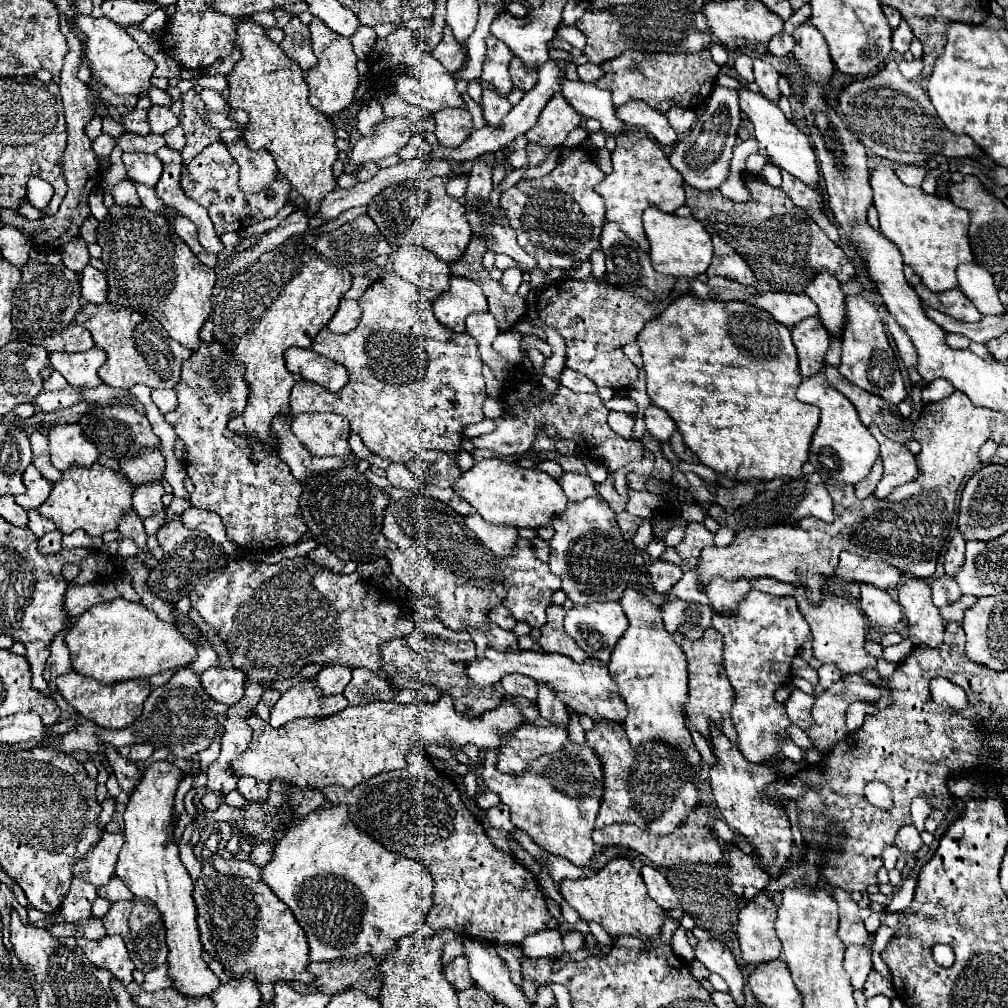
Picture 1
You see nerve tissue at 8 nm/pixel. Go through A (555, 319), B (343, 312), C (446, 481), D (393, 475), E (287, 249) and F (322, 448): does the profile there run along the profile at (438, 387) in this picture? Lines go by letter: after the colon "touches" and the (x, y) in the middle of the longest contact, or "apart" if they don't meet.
A: apart
B: touches (350, 330)
C: touches (431, 449)
D: touches (397, 462)
E: touches (289, 395)
F: touches (328, 412)

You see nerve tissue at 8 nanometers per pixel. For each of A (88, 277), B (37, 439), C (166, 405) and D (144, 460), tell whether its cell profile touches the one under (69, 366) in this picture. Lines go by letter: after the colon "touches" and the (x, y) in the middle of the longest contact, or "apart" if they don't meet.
A: apart
B: apart
C: apart
D: apart

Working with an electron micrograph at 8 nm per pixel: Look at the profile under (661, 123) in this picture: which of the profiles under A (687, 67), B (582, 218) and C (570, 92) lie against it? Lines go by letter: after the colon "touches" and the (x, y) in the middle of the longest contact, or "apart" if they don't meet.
A: touches (644, 103)
B: apart
C: touches (617, 116)

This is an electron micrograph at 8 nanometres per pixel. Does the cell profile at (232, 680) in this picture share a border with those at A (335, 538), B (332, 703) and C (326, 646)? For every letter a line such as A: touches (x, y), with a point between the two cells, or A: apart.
A: apart
B: apart
C: touches (243, 687)

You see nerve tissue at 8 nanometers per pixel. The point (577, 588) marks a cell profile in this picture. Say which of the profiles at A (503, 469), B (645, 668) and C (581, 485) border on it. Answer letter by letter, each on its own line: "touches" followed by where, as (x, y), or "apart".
A: touches (559, 513)
B: touches (624, 590)
C: touches (583, 499)

